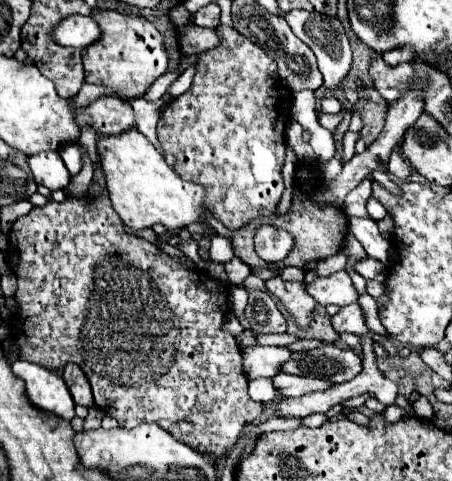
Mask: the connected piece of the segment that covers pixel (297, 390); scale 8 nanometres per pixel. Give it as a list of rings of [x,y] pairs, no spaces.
[[[284,372],[274,376],[272,380],[274,380],[274,386],[280,390],[282,396],[304,396],[304,394],[312,394],[312,392],[324,392],[324,390],[334,386],[330,380],[300,378],[300,376],[284,374]]]

